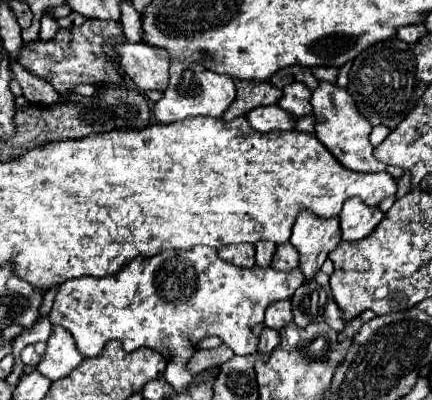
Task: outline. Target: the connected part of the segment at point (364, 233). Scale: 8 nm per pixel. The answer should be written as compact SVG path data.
M352 199L340 211L342 241L360 241L368 237L380 223L382 213L378 207L368 207L364 203L354 203Z

